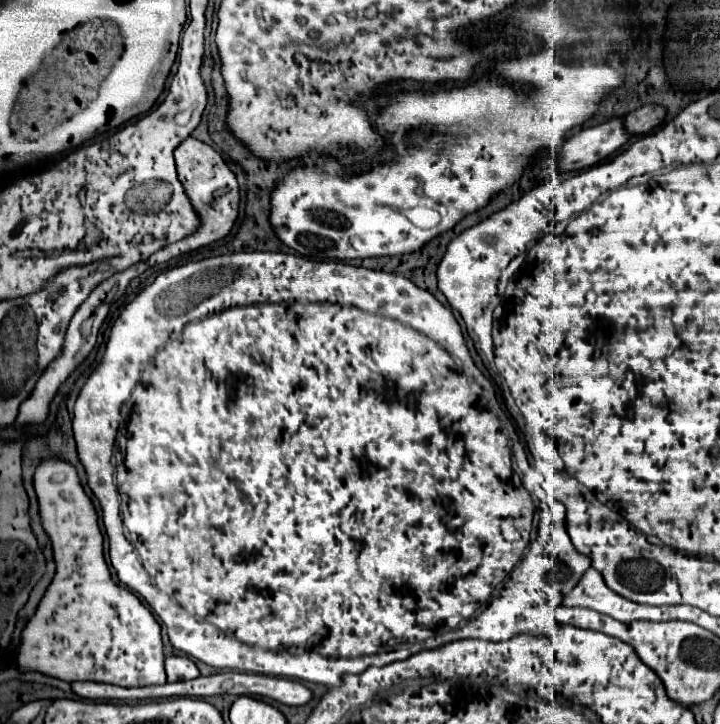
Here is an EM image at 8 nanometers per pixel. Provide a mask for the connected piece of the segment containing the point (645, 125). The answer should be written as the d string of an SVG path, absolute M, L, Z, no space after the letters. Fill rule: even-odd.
M645 105L623 117L623 125L631 135L645 135L661 125L665 119L665 109L659 105Z

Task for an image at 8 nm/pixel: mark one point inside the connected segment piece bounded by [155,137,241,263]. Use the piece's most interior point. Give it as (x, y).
(210, 184)

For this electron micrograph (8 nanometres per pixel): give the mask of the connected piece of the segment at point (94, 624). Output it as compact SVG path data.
M47 459L43 461L37 471L35 471L35 491L37 491L37 499L39 499L39 515L41 515L41 525L45 529L45 533L49 535L51 539L51 545L53 545L53 557L55 557L55 565L57 565L57 571L55 571L55 577L51 581L51 585L47 587L35 615L27 621L23 633L21 633L21 643L17 647L17 655L15 655L15 665L19 671L37 671L37 673L43 673L43 675L49 675L49 677L55 677L55 679L61 679L61 681L67 681L67 683L73 683L73 681L101 681L101 683L111 683L111 685L121 685L121 687L147 687L147 685L165 685L167 681L167 675L165 675L165 669L163 669L163 643L161 636L161 627L157 623L157 619L151 615L151 611L147 607L143 607L143 603L129 591L129 589L123 589L119 587L113 579L111 579L111 573L109 573L109 567L105 563L105 557L103 557L103 537L101 537L101 531L99 531L99 525L97 525L97 515L95 515L95 509L89 501L89 497L85 495L81 483L79 483L79 477L73 469L73 465L69 465L67 461L61 461L61 459Z

